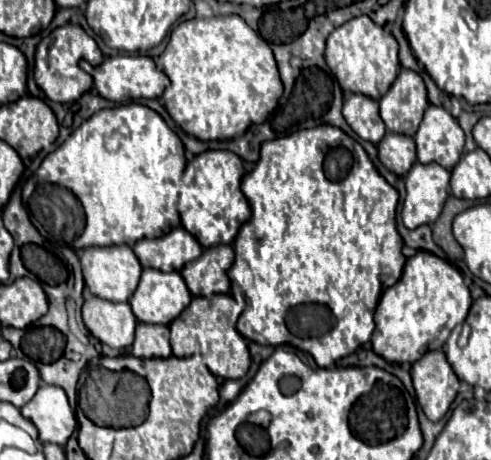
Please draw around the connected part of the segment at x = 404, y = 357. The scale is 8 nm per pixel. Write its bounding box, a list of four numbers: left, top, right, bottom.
[372,251,470,363]

